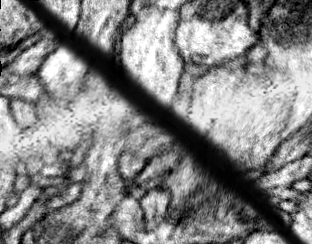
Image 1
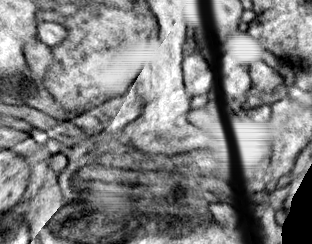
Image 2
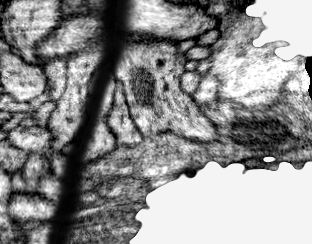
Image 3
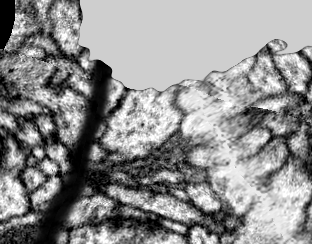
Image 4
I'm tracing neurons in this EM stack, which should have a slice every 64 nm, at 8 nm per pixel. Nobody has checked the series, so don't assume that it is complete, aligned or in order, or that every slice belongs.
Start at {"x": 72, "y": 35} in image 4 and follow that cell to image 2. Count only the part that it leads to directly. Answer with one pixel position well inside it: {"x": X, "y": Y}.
{"x": 38, "y": 55}

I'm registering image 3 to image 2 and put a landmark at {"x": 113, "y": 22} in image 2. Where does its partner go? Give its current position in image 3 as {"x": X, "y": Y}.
{"x": 149, "y": 67}

